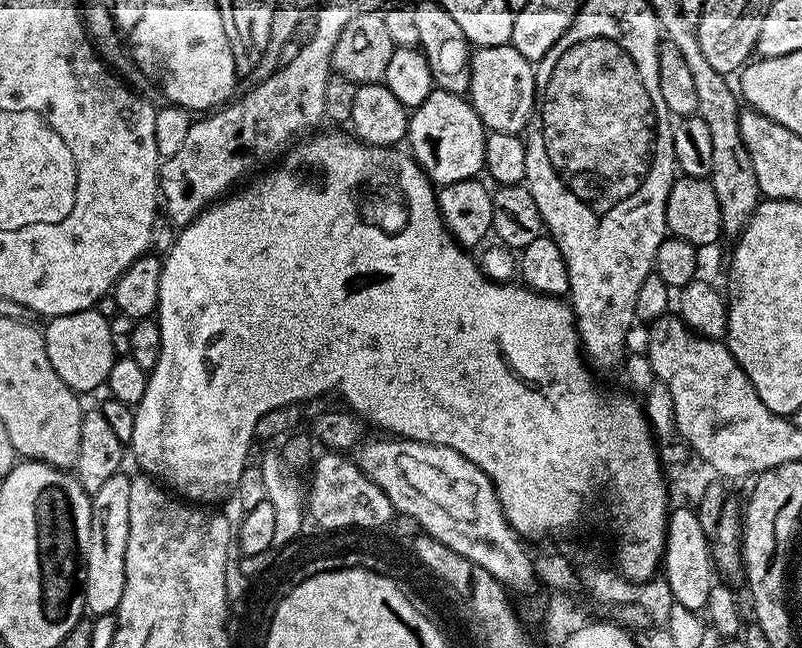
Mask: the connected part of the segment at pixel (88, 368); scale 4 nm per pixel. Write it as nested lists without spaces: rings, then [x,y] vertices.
[[[87,308],[74,314],[53,316],[43,325],[46,354],[50,354],[50,366],[58,378],[66,382],[73,392],[85,394],[103,385],[108,379],[112,363],[118,358],[118,351],[112,345],[112,328],[106,317],[96,308]]]

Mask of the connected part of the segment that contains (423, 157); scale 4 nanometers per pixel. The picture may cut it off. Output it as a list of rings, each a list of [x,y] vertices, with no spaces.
[[[436,88],[430,98],[426,98],[426,102],[411,113],[406,144],[412,159],[420,165],[433,185],[443,186],[481,175],[486,154],[485,135],[484,123],[473,110],[471,100]]]

